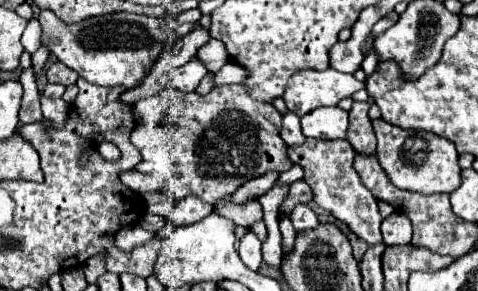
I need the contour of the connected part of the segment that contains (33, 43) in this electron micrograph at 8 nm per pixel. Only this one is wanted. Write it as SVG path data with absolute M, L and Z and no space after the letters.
M38 19L28 21L28 27L26 27L24 35L22 35L22 45L24 45L24 49L26 49L28 53L38 51L38 47L42 45L42 29L40 29Z

